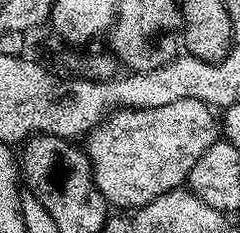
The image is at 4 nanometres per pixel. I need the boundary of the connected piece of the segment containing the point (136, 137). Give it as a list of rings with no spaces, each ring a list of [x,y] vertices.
[[[184,98],[168,102],[168,106],[155,108],[119,108],[96,125],[90,135],[85,137],[84,151],[90,157],[94,181],[102,191],[107,205],[114,207],[115,204],[118,207],[115,209],[118,210],[126,210],[122,208],[137,210],[148,202],[160,198],[160,194],[183,187],[192,166],[196,166],[196,158],[200,158],[204,150],[211,148],[219,136],[220,124],[216,119],[215,109],[199,100]]]

